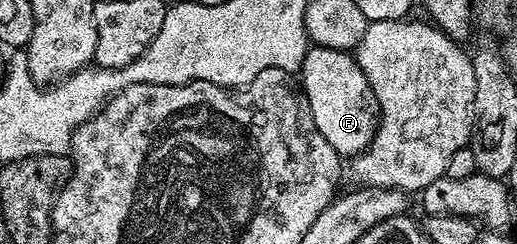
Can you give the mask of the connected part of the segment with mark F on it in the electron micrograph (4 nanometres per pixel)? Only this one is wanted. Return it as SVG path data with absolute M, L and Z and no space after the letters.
M319 45L307 48L300 84L306 92L312 119L320 127L320 135L332 143L339 157L353 159L370 146L378 130L378 100L353 52Z

